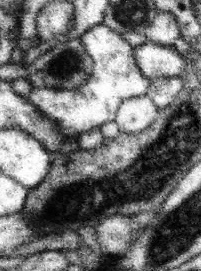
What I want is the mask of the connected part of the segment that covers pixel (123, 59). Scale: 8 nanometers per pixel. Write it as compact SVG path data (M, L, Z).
M105 23L95 24L83 36L81 43L91 57L92 68L87 79L77 88L67 91L59 88L33 89L26 96L28 100L62 128L67 137L78 137L90 128L114 121L116 110L123 101L147 95L151 79L143 76L135 63L135 51L122 34L115 32Z

